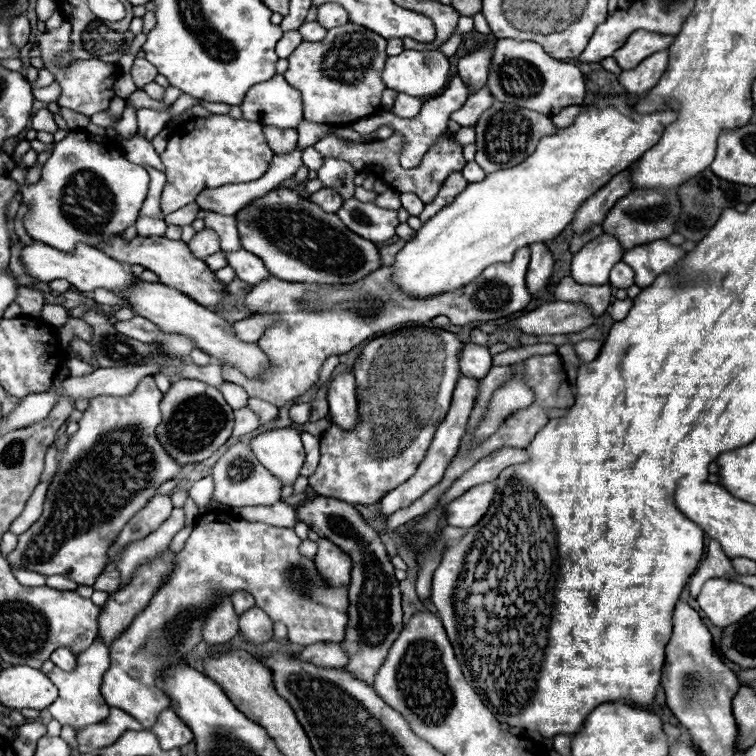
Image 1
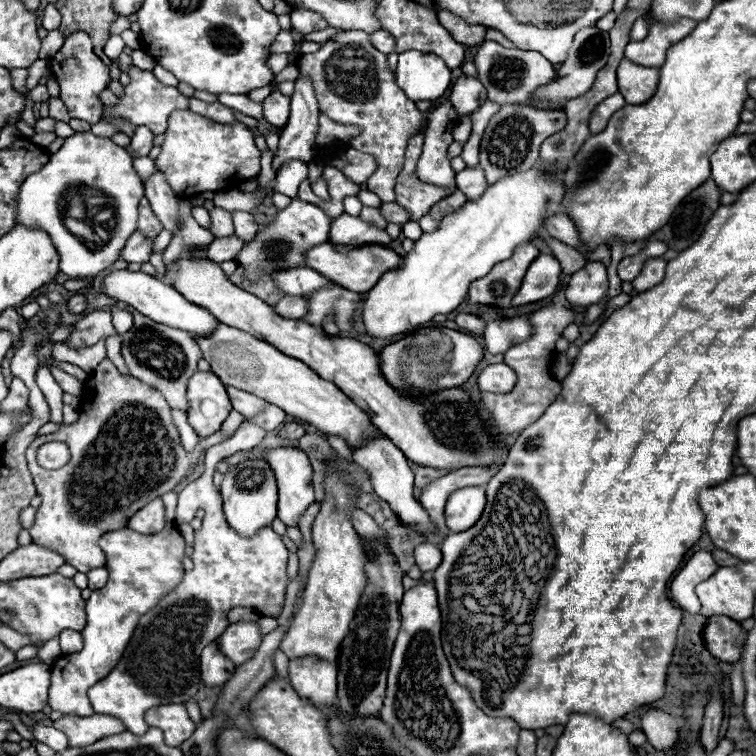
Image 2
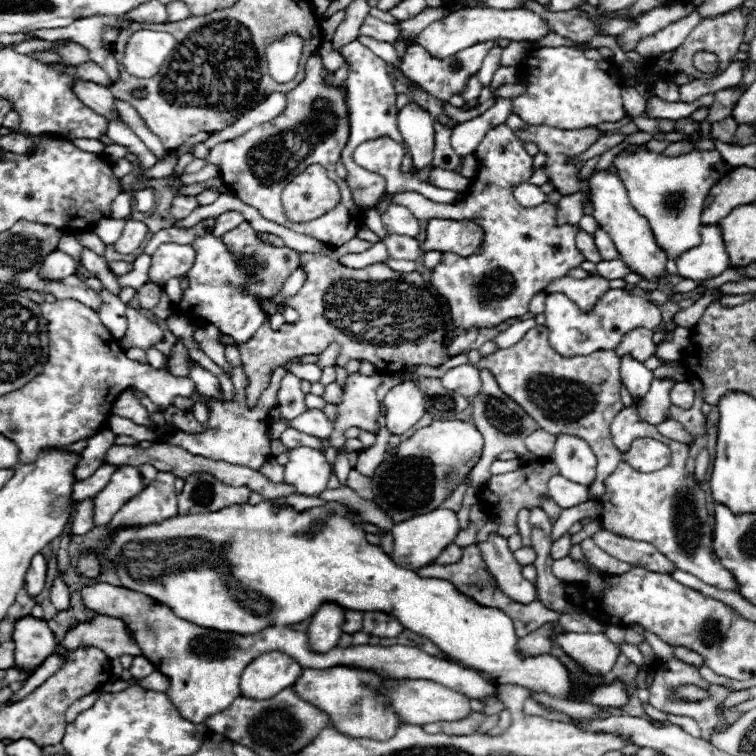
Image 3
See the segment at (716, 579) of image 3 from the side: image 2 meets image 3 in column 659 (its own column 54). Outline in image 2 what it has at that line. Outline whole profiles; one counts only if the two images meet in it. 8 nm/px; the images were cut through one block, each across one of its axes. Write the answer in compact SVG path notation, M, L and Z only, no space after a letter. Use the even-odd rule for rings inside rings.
M108 358L98 364L94 376L86 382L82 400L80 418L74 424L60 424L58 432L38 436L36 442L28 446L26 458L34 486L42 498L36 524L30 528L32 542L60 550L78 572L88 572L106 564L106 556L98 546L102 534L124 528L136 510L152 498L174 490L184 472L196 466L200 448L220 444L224 438L216 432L198 442L196 450L188 454L180 444L164 396L132 376L122 376ZM52 440L68 444L72 462L54 472L34 472L38 446Z

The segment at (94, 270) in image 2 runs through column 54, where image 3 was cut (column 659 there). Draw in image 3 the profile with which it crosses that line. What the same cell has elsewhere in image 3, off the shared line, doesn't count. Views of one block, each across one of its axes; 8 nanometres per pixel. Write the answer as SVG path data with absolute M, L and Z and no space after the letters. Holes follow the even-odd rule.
M692 144L688 154L666 156L650 152L646 148L636 148L634 152L620 152L614 156L614 166L620 180L624 182L632 206L648 218L656 242L666 250L668 260L676 260L688 248L700 246L700 214L704 210L704 200L712 186L720 182L730 170L718 150L698 150Z

